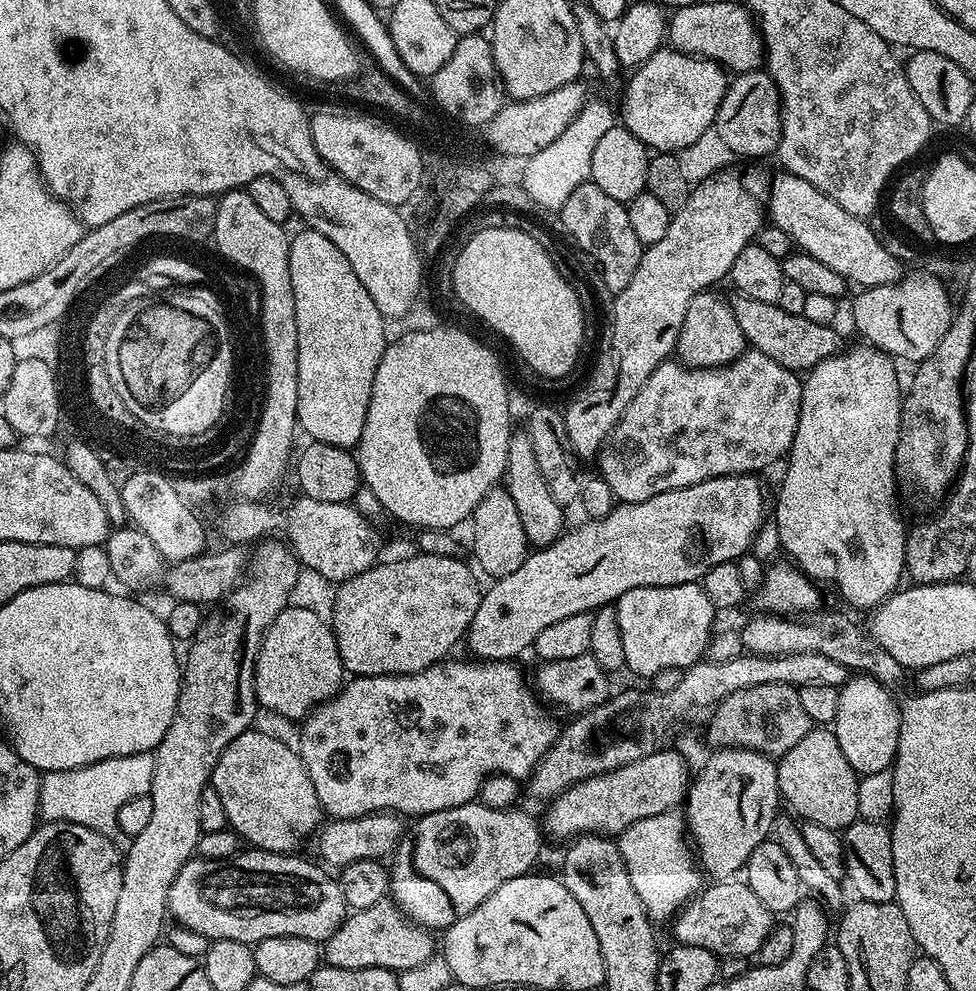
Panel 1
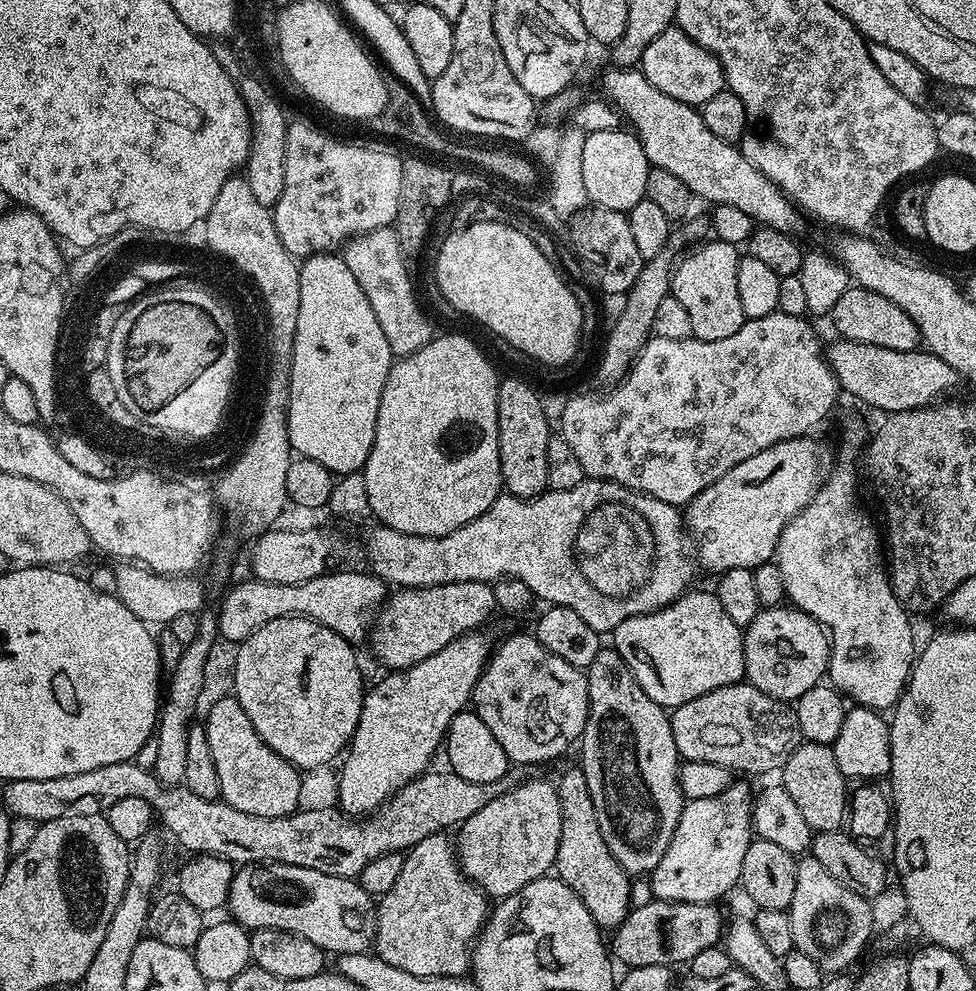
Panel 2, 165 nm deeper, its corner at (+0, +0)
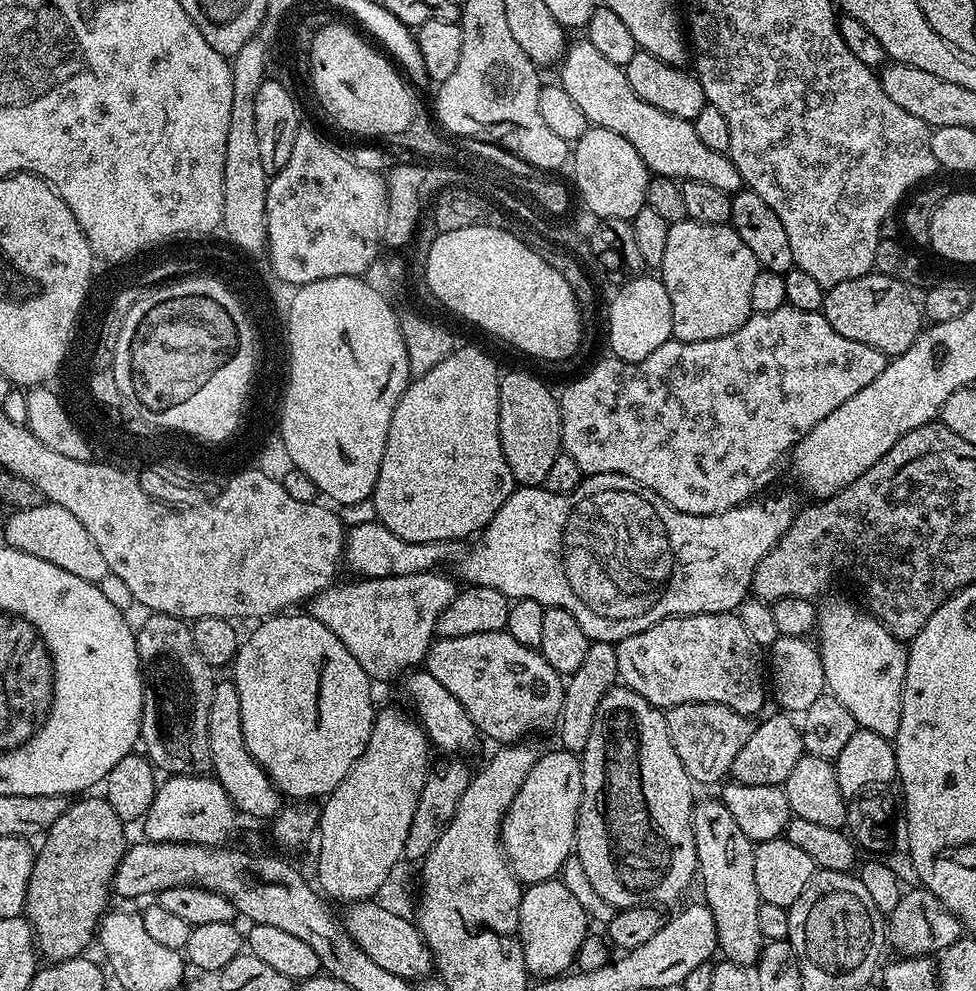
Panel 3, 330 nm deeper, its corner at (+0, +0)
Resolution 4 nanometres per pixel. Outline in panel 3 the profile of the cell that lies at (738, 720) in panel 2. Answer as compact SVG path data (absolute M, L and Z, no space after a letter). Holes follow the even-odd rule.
M714 702L679 704L664 712L664 721L666 734L670 734L670 746L674 746L674 754L678 754L686 774L696 786L719 785L731 773L734 758L738 758L738 750L750 742L754 727L749 717Z

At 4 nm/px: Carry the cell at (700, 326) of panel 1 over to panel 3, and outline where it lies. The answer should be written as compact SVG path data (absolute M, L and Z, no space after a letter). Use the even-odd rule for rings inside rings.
M679 220L668 225L666 234L666 251L662 257L662 266L658 270L658 278L666 286L666 294L670 294L670 310L672 311L672 339L686 342L706 342L710 338L726 338L726 334L734 334L753 315L750 306L750 289L754 278L762 271L754 258L754 253L738 238L731 223L707 224L697 220Z

